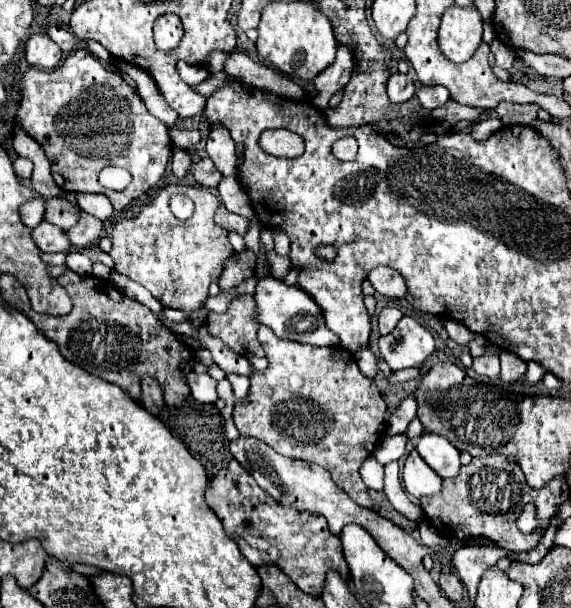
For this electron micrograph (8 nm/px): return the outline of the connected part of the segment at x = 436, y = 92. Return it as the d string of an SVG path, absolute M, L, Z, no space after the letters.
M425 86L417 92L417 98L425 110L435 110L449 100L449 90L445 86Z

